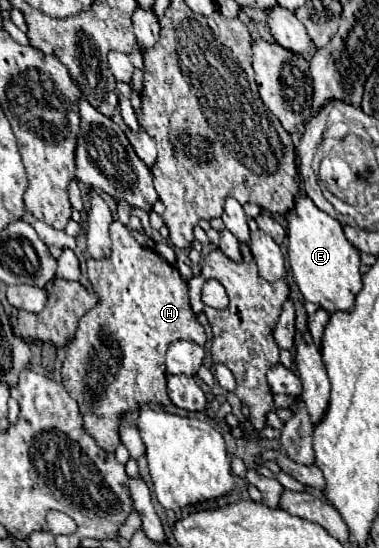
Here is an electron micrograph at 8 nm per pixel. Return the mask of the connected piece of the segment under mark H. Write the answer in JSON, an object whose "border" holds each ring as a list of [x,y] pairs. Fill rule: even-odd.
{"border":[[[115,219],[109,227],[111,233],[111,255],[107,259],[87,259],[87,277],[93,291],[99,295],[99,303],[79,319],[75,339],[67,345],[67,359],[63,361],[61,377],[63,387],[73,399],[77,399],[83,413],[85,431],[95,437],[95,441],[105,451],[115,451],[119,445],[119,417],[127,411],[135,411],[145,401],[167,401],[167,379],[165,379],[165,351],[169,343],[185,339],[197,345],[205,345],[205,329],[191,311],[189,289],[181,279],[179,271],[159,257],[151,247],[139,245],[129,227]]]}

